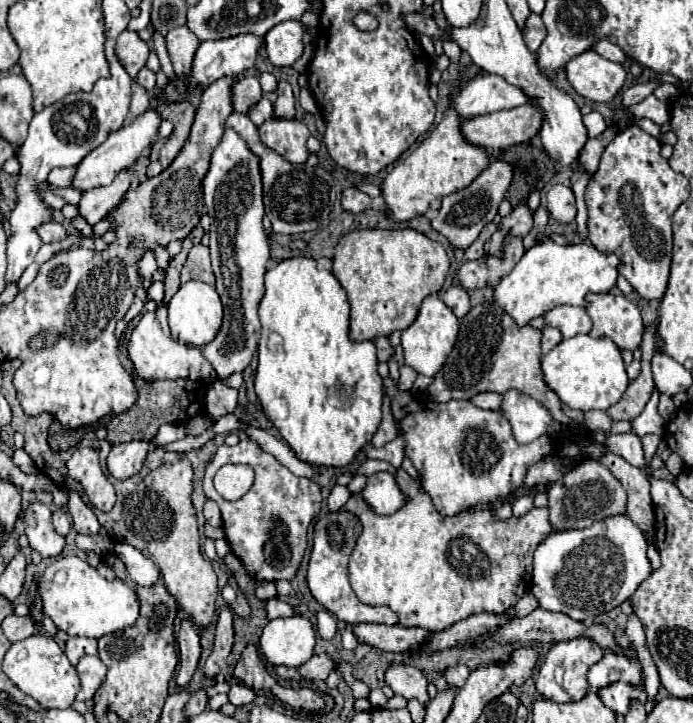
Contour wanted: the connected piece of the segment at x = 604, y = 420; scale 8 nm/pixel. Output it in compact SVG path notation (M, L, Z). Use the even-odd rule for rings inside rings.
M590 410L586 412L586 418L584 418L584 424L588 424L592 430L604 430L604 432L610 430L610 422L612 420L602 410Z

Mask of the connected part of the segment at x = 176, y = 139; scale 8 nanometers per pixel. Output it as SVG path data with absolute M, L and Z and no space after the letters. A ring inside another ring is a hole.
M158 97L150 98L150 107L158 110L162 117L170 120L174 124L174 130L170 134L170 138L166 140L164 148L158 148L158 158L150 160L148 168L146 168L146 178L154 178L158 176L162 170L166 170L170 166L170 162L174 162L174 158L178 156L178 152L182 150L184 142L190 136L190 128L194 122L194 114L196 108L190 102L180 102L180 104L164 104Z

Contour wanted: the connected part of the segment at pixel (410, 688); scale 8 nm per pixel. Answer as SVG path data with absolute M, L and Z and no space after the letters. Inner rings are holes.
M392 664L386 670L386 684L394 690L394 694L406 698L406 700L418 700L422 706L430 704L428 696L428 680L418 668L404 666L404 664Z

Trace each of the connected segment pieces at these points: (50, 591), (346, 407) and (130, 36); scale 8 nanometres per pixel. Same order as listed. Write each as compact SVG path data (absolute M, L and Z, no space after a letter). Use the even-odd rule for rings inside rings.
M60 556L52 566L48 566L38 582L38 592L42 606L46 606L44 612L52 618L56 628L70 636L100 638L104 634L114 634L126 626L134 626L140 614L136 590L120 578L106 580L80 556Z
M298 256L284 260L266 272L266 294L258 308L262 336L258 344L256 396L264 414L290 444L296 458L306 464L346 468L356 462L358 452L372 440L382 420L382 378L378 376L378 360L374 342L352 342L348 338L348 300L340 282L330 270L320 270L316 260ZM270 334L282 336L280 348L270 348Z
M124 30L116 42L116 54L132 78L146 64L148 52L150 52L150 46L140 40L138 32L132 32L132 30Z

